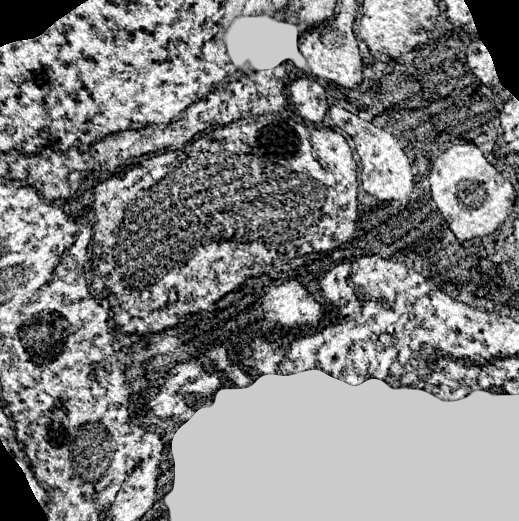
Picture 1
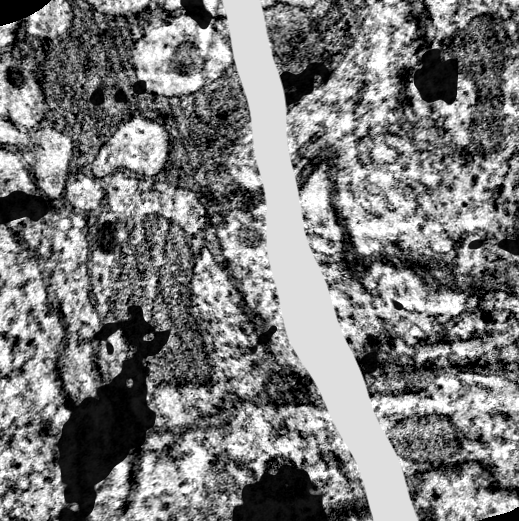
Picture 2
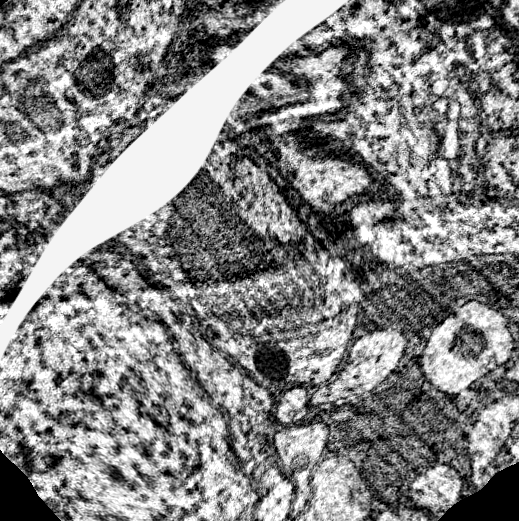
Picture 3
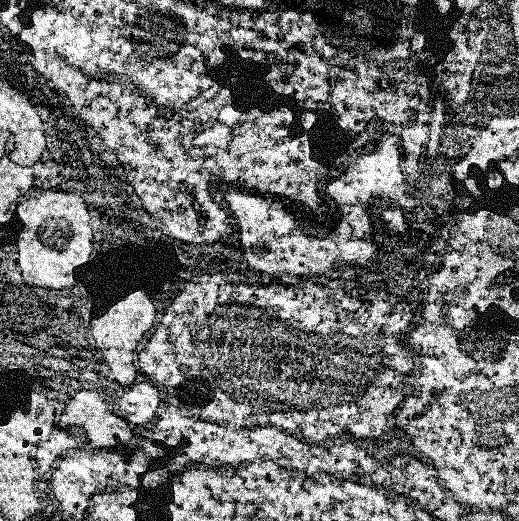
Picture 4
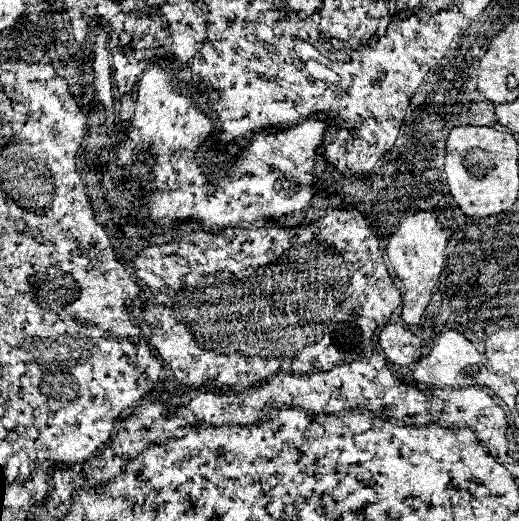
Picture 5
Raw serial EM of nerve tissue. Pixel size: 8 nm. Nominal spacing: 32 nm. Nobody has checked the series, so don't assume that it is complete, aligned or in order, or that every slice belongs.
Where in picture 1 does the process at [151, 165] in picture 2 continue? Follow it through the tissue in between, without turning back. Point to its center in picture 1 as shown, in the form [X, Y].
[387, 172]

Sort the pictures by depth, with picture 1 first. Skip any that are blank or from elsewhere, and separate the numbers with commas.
1, 3, 4, 5, 2

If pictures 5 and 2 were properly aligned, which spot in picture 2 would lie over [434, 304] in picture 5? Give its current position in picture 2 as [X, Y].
[96, 144]

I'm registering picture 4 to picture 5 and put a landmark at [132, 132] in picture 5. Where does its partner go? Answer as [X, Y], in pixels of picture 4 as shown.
[402, 187]

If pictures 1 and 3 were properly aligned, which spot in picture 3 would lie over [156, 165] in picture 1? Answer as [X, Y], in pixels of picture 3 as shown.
[173, 279]

